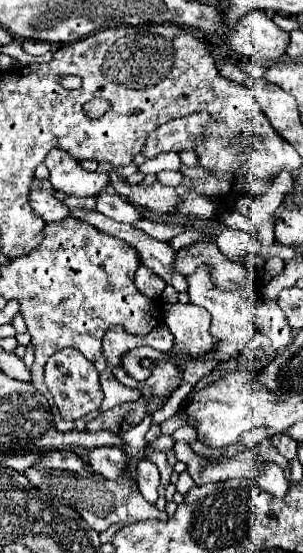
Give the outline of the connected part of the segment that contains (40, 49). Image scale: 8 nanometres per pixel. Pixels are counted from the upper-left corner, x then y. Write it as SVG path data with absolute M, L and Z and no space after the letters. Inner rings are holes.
M23 41L23 49L29 55L43 55L49 51L49 43L43 41Z

